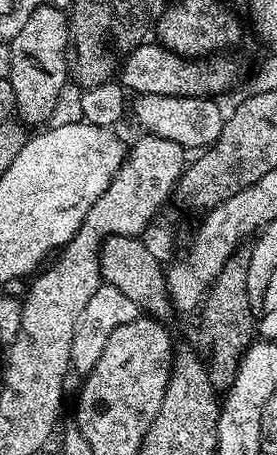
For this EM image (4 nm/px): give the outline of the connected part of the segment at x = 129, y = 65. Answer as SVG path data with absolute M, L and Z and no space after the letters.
M144 41L120 60L119 82L126 92L137 97L149 94L177 95L179 98L221 97L237 83L237 63L228 57L221 53L204 61L194 61L177 55L160 42Z

